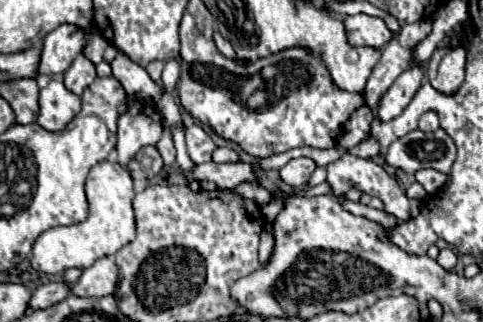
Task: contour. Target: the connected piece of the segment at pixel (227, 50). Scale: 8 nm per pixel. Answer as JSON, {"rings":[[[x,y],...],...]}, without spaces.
{"rings":[[[214,31],[214,43],[216,43],[218,51],[220,51],[224,57],[228,57],[228,59],[234,59],[234,57],[236,57],[232,45],[230,45],[230,43],[228,43],[228,41],[218,33],[218,31]]]}

